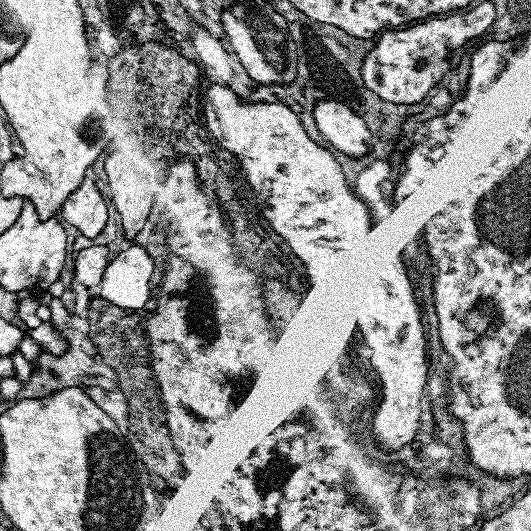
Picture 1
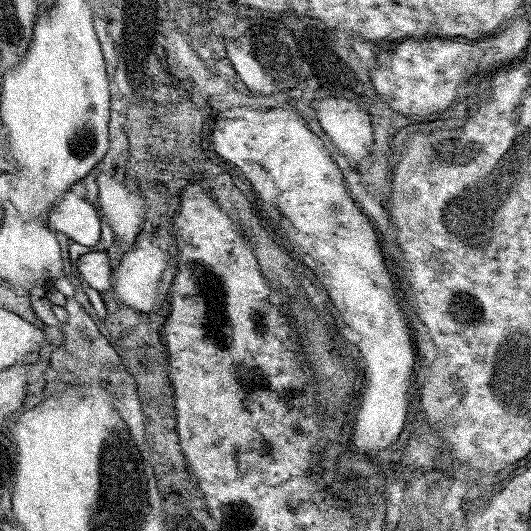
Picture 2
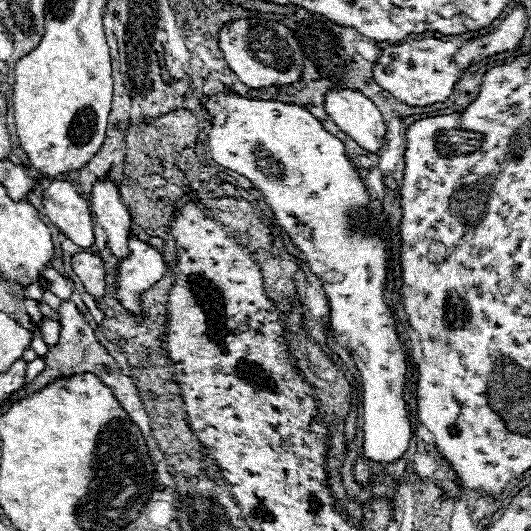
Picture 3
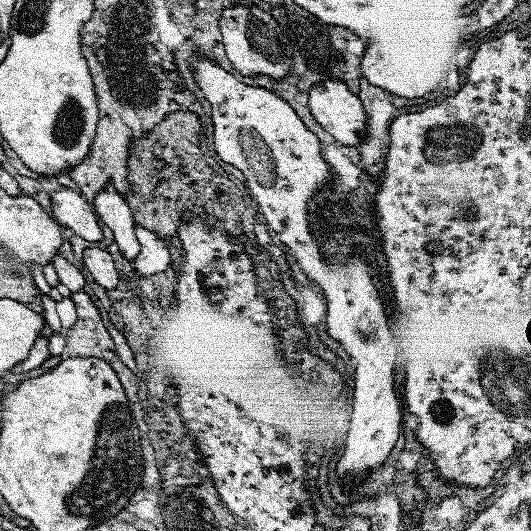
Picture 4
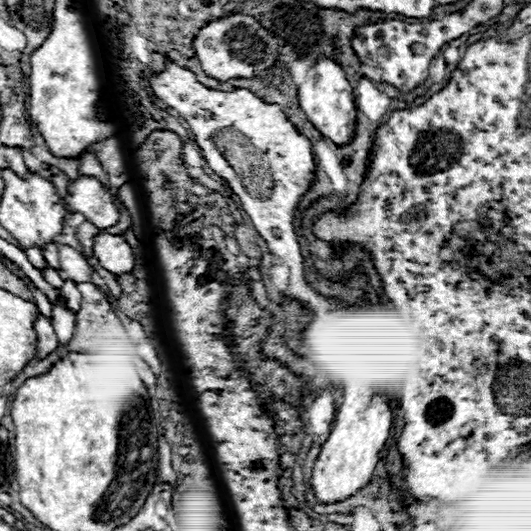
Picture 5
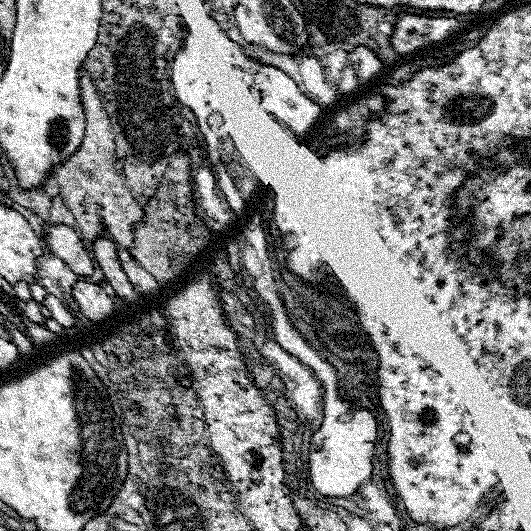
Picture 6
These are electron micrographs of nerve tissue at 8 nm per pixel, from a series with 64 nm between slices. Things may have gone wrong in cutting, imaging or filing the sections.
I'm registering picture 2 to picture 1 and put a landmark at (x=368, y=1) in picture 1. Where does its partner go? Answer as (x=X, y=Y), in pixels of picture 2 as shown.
(x=383, y=10)

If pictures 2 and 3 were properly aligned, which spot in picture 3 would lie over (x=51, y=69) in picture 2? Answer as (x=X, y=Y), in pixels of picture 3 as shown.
(x=62, y=64)

